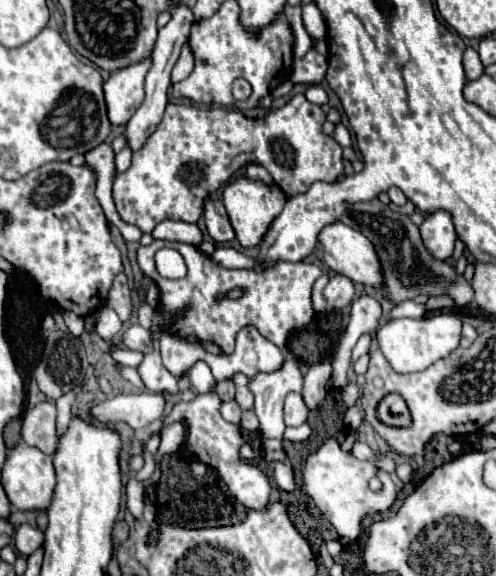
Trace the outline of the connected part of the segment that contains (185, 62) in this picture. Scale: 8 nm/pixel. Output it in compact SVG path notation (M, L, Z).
M185 43L185 45L183 45L183 51L181 51L181 57L179 57L179 61L175 63L175 67L173 67L171 81L177 83L177 81L185 79L191 71L193 71L193 53L191 53L189 45Z

